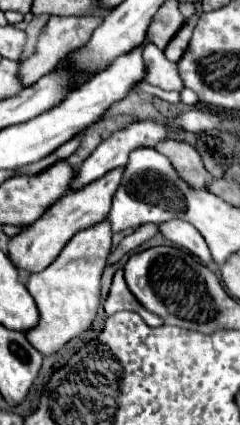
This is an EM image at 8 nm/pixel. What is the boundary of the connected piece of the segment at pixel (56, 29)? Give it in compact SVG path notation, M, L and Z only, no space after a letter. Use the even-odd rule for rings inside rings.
M51 16L51 20L45 24L45 28L39 34L39 42L35 48L35 54L29 56L27 60L19 60L19 70L17 76L21 78L21 84L27 88L31 84L35 84L35 80L39 80L41 76L45 76L47 72L51 72L55 68L55 64L59 62L59 58L63 58L67 52L81 48L83 44L87 44L87 40L91 38L91 32L101 24L99 16Z

